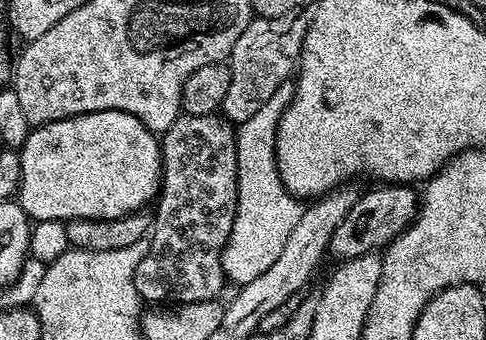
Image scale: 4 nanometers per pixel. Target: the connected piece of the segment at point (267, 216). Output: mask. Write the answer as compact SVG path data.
M287 80L275 90L275 95L251 115L251 119L240 122L236 126L237 135L237 210L235 221L231 227L231 235L221 253L221 262L226 278L240 287L251 283L251 279L259 279L271 263L283 252L287 238L295 223L299 223L299 215L303 208L298 198L290 195L283 187L281 176L277 170L275 155L275 135L279 127L279 119L293 98L292 80Z

